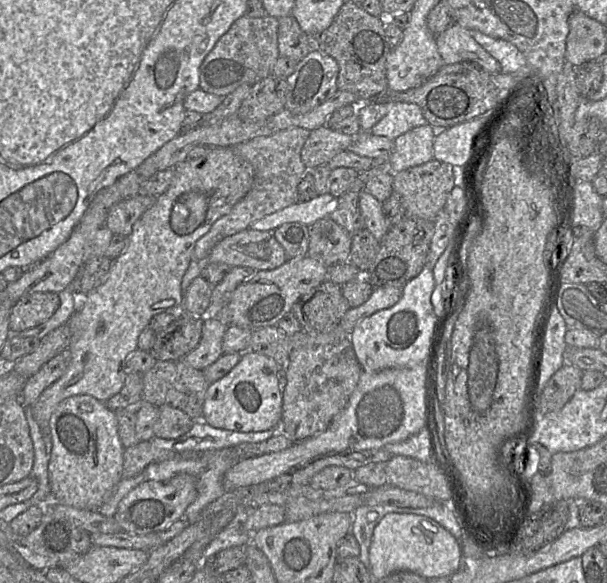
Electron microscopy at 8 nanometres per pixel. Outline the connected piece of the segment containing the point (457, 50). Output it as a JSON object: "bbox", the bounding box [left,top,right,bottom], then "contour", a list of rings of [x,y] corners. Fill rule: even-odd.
{"bbox":[435,23,501,74],"contour":[[[453,23],[435,37],[438,52],[445,65],[472,62],[489,74],[501,72],[500,64],[471,36],[470,30]]]}

